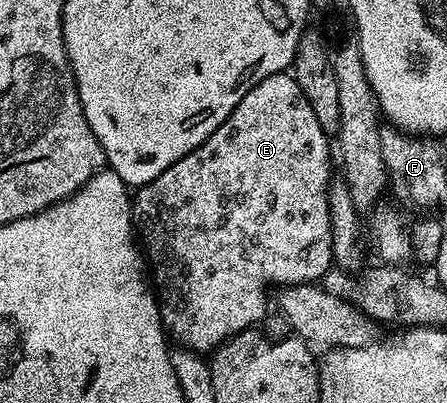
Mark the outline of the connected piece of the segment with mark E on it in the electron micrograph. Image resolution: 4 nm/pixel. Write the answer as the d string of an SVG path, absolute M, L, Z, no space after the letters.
M283 71L272 75L271 77L265 77L260 83L256 83L256 87L252 87L252 91L248 91L248 95L244 95L244 99L240 99L240 103L232 111L232 115L228 115L228 119L220 126L216 131L212 131L212 135L204 143L200 143L200 147L196 147L188 155L184 155L176 163L172 163L172 167L168 167L168 171L164 171L156 179L149 181L147 185L141 186L133 194L132 197L132 216L134 219L134 228L137 236L140 238L141 248L144 250L145 260L148 262L149 268L152 270L152 281L156 286L156 297L160 302L160 316L162 324L171 334L175 333L179 337L181 344L185 348L199 354L210 355L214 350L222 344L223 341L227 341L230 337L235 337L237 333L241 333L244 329L257 326L258 320L266 313L266 288L269 285L278 285L277 287L289 287L292 285L304 285L307 283L317 282L326 273L326 270L331 268L332 255L333 255L333 237L330 234L330 209L331 198L326 198L326 184L330 181L330 153L332 157L332 145L328 142L328 135L320 127L320 123L316 123L316 115L312 115L312 107L308 107L308 99L304 99L304 95L300 91L300 87L295 83L293 76L289 72Z

